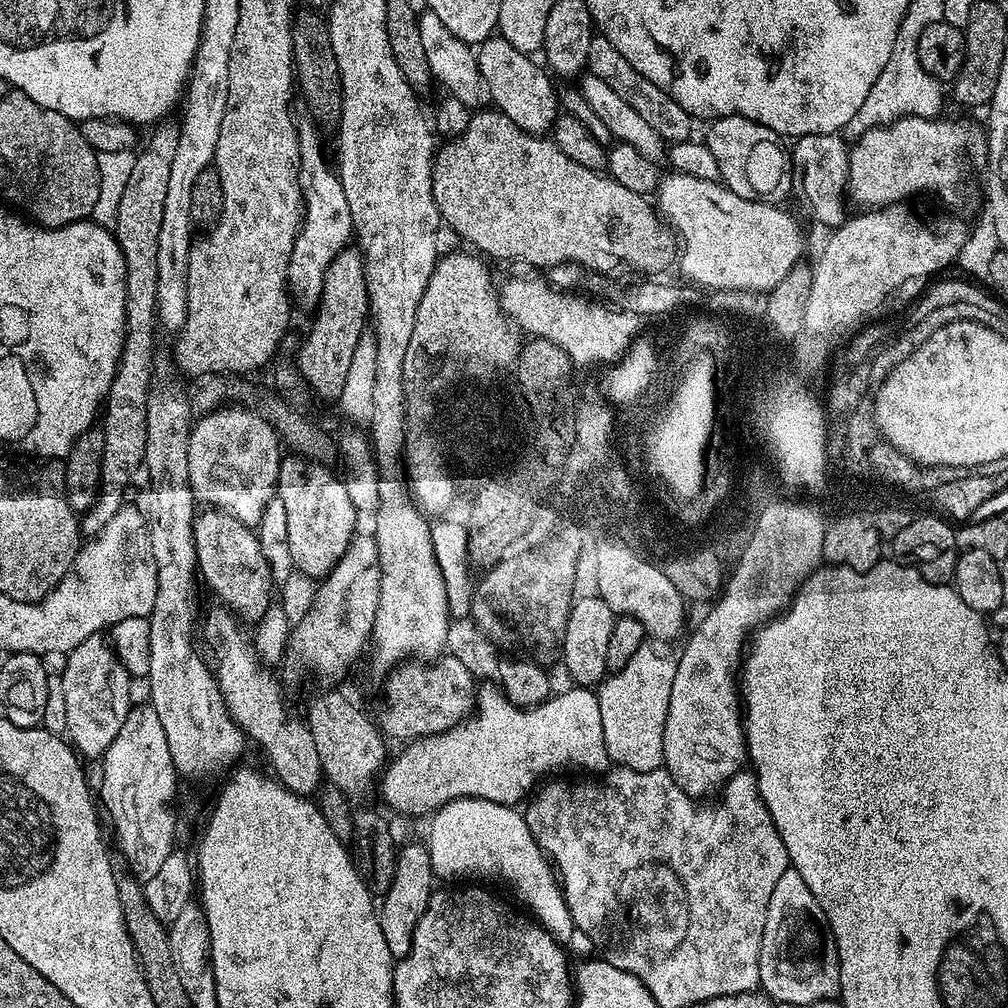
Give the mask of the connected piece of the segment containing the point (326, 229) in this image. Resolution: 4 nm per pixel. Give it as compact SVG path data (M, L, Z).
M315 123L299 125L300 133L300 188L304 191L304 219L300 221L300 232L296 235L294 250L288 263L287 287L290 296L304 308L315 309L322 294L323 279L326 278L334 258L353 239L350 205L346 203L346 190L342 190L340 173L324 157L324 144L320 141L321 129Z

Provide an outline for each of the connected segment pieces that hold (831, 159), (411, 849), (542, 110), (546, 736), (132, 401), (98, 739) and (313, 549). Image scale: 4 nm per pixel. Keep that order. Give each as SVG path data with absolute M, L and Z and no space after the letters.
M806 134L795 137L791 145L792 187L808 203L812 216L828 230L837 228L846 219L846 189L848 187L849 145L840 141L836 134Z
M427 843L408 844L396 853L396 865L394 866L394 878L390 886L382 894L378 904L380 917L380 929L382 938L386 938L386 946L393 958L407 956L410 946L414 942L414 926L418 926L418 918L426 910L434 891L434 877L432 875L432 863L428 853Z
M498 34L485 39L476 53L485 91L489 99L494 100L493 105L497 111L506 114L526 133L536 135L549 133L560 114L558 93L555 83L552 84L550 80L551 75L542 66L541 69L529 53L518 50Z
M481 687L476 694L474 711L462 723L449 732L405 743L401 747L404 749L387 761L378 780L378 792L380 788L382 795L392 796L393 806L402 815L427 817L452 800L489 800L495 804L519 805L519 800L523 801L537 787L536 779L543 772L603 774L609 771L606 738L602 734L602 710L596 692L591 687L570 688L569 692L557 691L535 708L515 708L499 687Z
M165 118L151 129L148 141L135 153L133 170L127 179L114 235L126 262L126 330L124 345L110 390L102 405L104 449L100 490L87 512L79 517L80 530L85 537L99 534L118 514L125 503L124 491L128 483L140 472L146 450L146 422L148 421L148 393L154 383L156 353L156 295L158 294L158 234L162 227L162 209L166 202L166 189L170 183L170 169L174 163L174 150L178 150L180 125L175 119Z
M96 633L67 653L66 666L61 669L62 694L65 695L67 737L79 755L85 759L103 757L126 722L132 705L132 678L121 664L111 643Z
M288 454L280 461L275 495L286 506L286 527L292 567L304 576L323 578L346 554L357 531L358 513L339 475L334 476L323 463L299 454Z

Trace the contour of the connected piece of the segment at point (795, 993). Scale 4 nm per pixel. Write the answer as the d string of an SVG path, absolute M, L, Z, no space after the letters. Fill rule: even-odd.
M791 866L778 878L767 906L762 946L759 947L759 980L759 987L764 994L778 1004L810 1006L819 1000L835 1000L840 994L840 959L836 939L828 928L828 920L824 917L818 898L810 894L810 886L802 882L802 874L798 874L798 870Z

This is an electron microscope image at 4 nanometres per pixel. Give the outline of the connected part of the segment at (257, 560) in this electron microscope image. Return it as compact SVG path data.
M205 507L195 513L193 534L199 579L204 579L209 590L220 599L217 601L241 621L260 620L266 612L274 587L270 566L259 548L257 533L219 508Z

